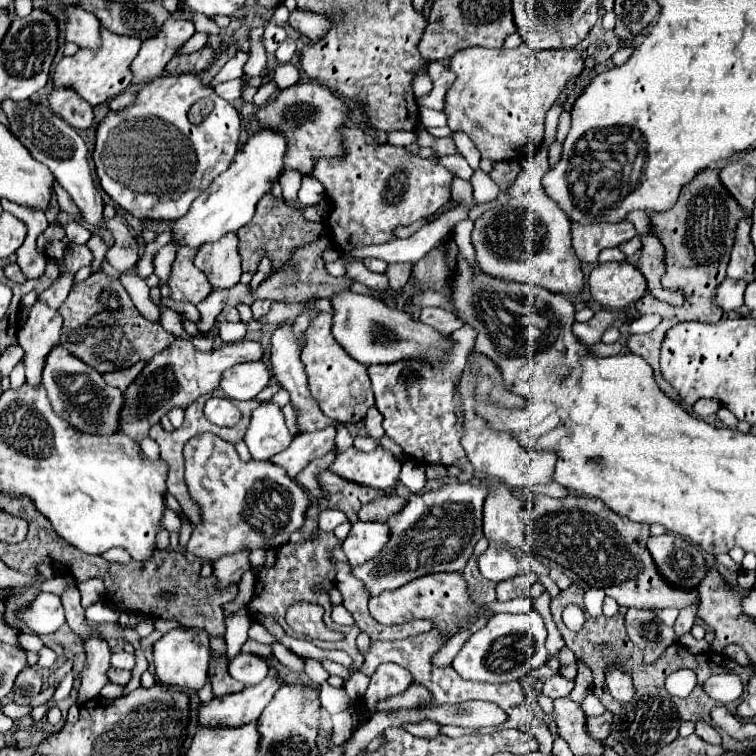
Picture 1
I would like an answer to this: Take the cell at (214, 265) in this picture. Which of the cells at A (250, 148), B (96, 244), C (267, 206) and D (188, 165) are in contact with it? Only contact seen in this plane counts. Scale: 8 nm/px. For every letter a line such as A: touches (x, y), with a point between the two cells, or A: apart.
A: touches (216, 240)
B: apart
C: touches (237, 243)
D: apart

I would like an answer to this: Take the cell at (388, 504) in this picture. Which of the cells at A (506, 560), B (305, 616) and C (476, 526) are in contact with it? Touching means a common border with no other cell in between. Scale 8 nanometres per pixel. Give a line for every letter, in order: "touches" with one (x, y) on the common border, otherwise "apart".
A: apart
B: apart
C: touches (395, 511)

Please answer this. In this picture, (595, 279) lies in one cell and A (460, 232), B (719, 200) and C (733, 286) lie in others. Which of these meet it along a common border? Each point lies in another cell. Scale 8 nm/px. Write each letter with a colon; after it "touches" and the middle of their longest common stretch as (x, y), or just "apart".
A: apart
B: touches (639, 299)
C: apart

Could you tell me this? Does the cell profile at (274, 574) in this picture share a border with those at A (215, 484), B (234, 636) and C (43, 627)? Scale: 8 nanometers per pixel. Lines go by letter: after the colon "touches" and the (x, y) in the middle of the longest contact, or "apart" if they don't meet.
A: touches (277, 545)
B: touches (247, 614)
C: apart

